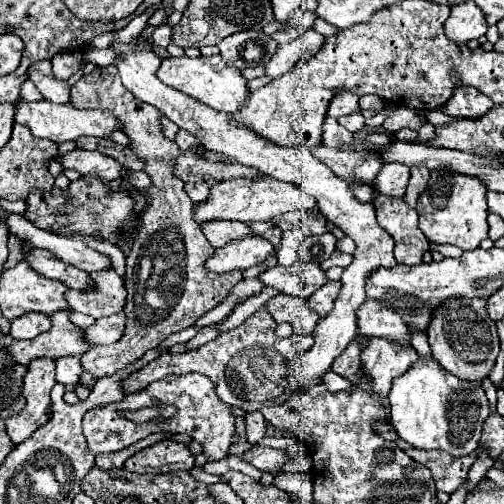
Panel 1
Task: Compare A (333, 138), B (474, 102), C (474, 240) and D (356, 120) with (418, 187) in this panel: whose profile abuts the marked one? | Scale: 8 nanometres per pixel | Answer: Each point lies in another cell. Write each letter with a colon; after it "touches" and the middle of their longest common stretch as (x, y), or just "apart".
A: apart
B: apart
C: touches (424, 191)
D: apart

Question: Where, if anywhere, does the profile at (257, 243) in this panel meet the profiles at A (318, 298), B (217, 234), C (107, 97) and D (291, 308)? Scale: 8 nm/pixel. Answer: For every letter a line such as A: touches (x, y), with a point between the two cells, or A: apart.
A: apart
B: touches (234, 241)
C: touches (217, 272)
D: apart

